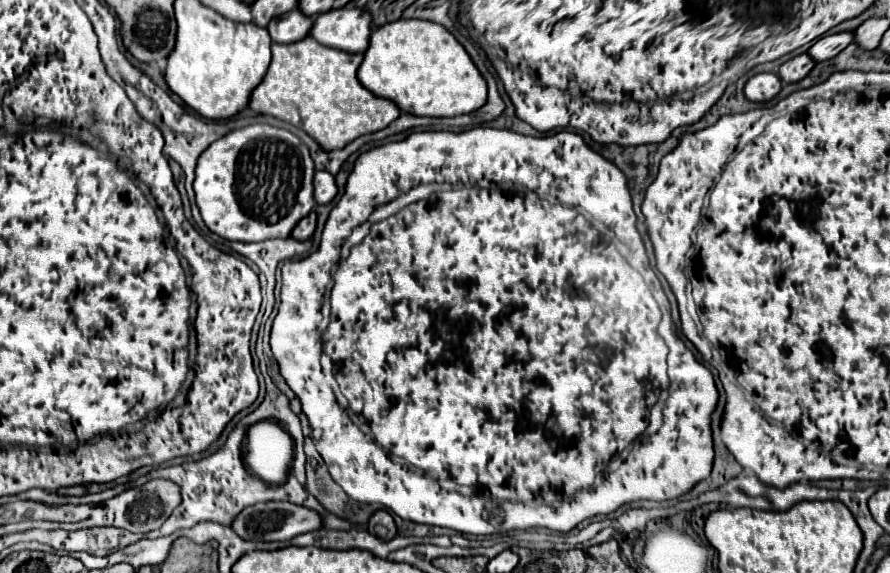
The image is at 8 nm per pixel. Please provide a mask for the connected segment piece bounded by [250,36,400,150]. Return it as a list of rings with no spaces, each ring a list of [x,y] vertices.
[[[312,36],[294,44],[272,44],[270,68],[252,92],[250,108],[306,130],[324,150],[342,148],[358,136],[386,128],[400,116],[394,102],[374,96],[358,82],[356,72],[362,60],[362,54],[322,46]]]

